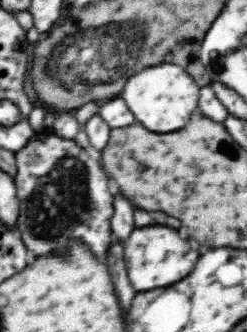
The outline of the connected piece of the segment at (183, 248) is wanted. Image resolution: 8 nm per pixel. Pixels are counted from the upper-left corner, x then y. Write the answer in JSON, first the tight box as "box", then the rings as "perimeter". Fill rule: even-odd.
{"box":[125,226,199,292],"perimeter":[[[167,226],[137,228],[125,240],[127,274],[129,274],[129,280],[137,292],[149,290],[155,286],[171,286],[171,284],[183,280],[193,270],[197,256],[199,256],[197,250],[193,252],[189,242],[183,240],[177,230],[167,228]]]}

